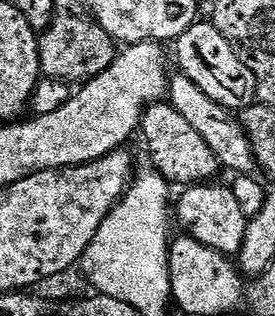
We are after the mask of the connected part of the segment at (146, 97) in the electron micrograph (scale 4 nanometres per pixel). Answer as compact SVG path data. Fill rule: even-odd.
M142 42L127 45L117 53L114 62L104 73L88 80L94 90L85 83L71 95L56 112L41 113L39 116L27 119L30 126L42 126L42 150L50 154L54 146L66 154L74 154L74 158L62 158L65 168L80 166L95 162L105 155L121 149L130 136L141 127L144 111L165 99L170 86L168 62L157 43Z

